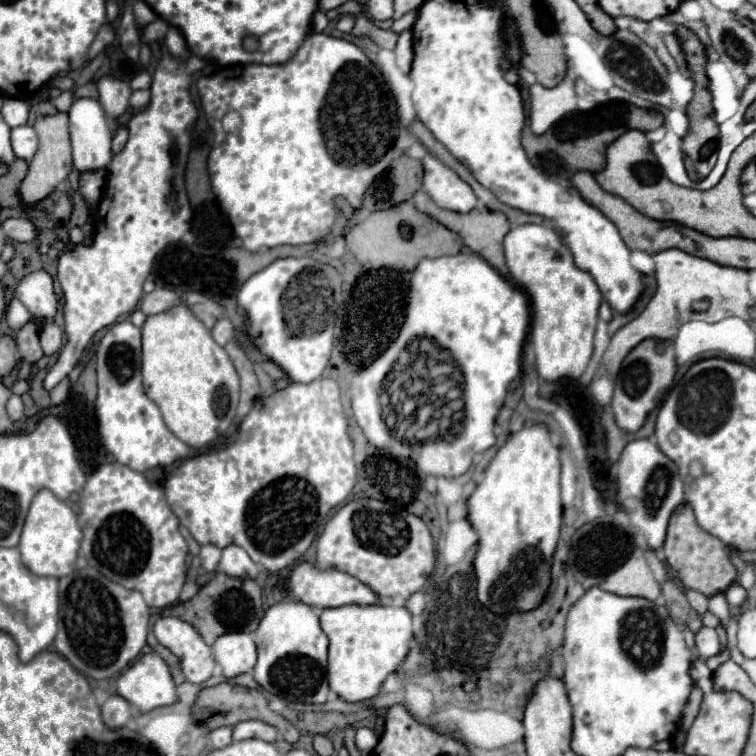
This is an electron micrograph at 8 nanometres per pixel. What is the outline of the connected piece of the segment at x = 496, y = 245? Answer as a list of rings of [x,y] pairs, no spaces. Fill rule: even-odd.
[[[418,190],[418,192],[414,194],[414,204],[416,204],[416,208],[418,208],[420,212],[432,216],[432,218],[438,220],[440,224],[444,224],[448,230],[460,234],[462,240],[464,240],[464,244],[466,244],[472,252],[480,254],[480,256],[482,256],[488,264],[492,264],[502,276],[508,276],[508,268],[506,268],[506,262],[504,262],[502,240],[504,240],[504,234],[508,234],[508,230],[510,230],[510,222],[508,222],[508,218],[506,218],[504,214],[494,212],[494,210],[488,210],[488,208],[474,208],[474,210],[468,212],[468,214],[444,210],[444,208],[440,208],[440,206],[436,206],[436,204],[432,202],[432,198],[428,198],[428,194],[422,192],[422,190]]]

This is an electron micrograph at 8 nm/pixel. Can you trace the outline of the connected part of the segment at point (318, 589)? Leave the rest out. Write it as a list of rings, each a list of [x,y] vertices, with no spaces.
[[[302,562],[288,578],[288,592],[310,606],[318,606],[318,608],[334,608],[334,606],[344,606],[344,604],[358,604],[358,606],[370,606],[370,604],[380,604],[380,596],[366,586],[364,582],[360,582],[358,578],[346,574],[346,572],[338,572],[336,568],[330,570],[320,570],[310,562]]]

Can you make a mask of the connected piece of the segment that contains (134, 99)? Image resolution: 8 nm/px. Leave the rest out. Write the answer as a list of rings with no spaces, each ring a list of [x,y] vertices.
[[[134,90],[130,96],[130,106],[136,110],[142,110],[150,102],[150,90]]]

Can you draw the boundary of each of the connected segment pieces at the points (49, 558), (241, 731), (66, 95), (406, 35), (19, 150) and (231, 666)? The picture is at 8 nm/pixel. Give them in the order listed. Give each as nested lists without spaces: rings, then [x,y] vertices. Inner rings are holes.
[[[40,490],[34,496],[32,506],[28,510],[18,546],[9,548],[18,548],[18,554],[22,554],[22,562],[32,574],[64,578],[74,570],[80,540],[82,540],[82,530],[74,510],[64,500],[56,498],[50,490]]]
[[[246,720],[234,726],[234,738],[236,740],[246,740],[246,738],[258,738],[264,742],[276,742],[278,740],[278,730],[266,722],[260,720]]]
[[[62,92],[60,96],[56,96],[56,98],[52,100],[52,104],[56,106],[58,112],[68,112],[68,108],[72,106],[72,100],[74,100],[72,92]]]
[[[408,30],[400,34],[398,44],[394,48],[394,54],[396,54],[396,66],[404,74],[408,74],[410,72],[410,66],[412,66],[412,58],[414,58],[414,54],[412,54],[412,34]]]
[[[24,124],[12,128],[12,148],[18,158],[30,160],[36,154],[36,146],[38,146],[38,138],[32,126]]]
[[[232,632],[222,634],[212,646],[216,662],[222,666],[226,678],[234,678],[244,672],[252,672],[256,666],[256,644],[252,634]]]

